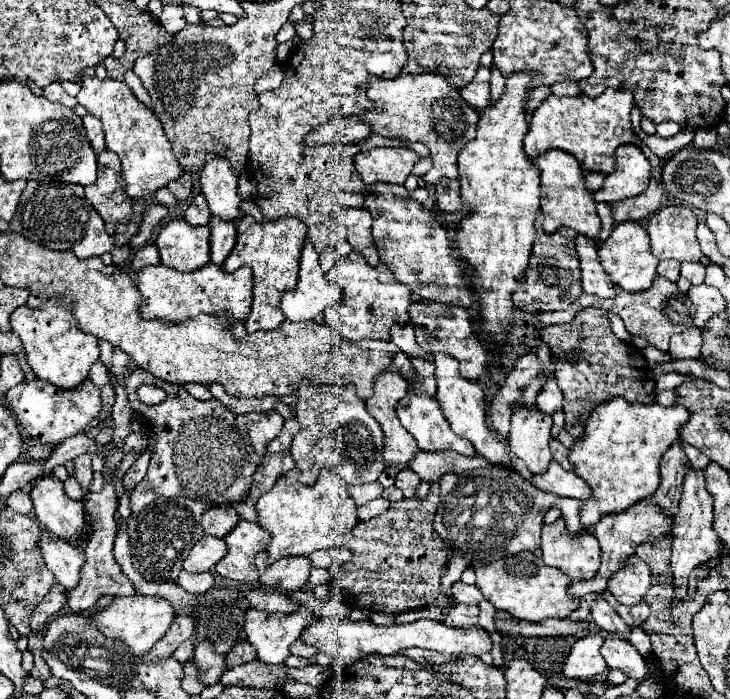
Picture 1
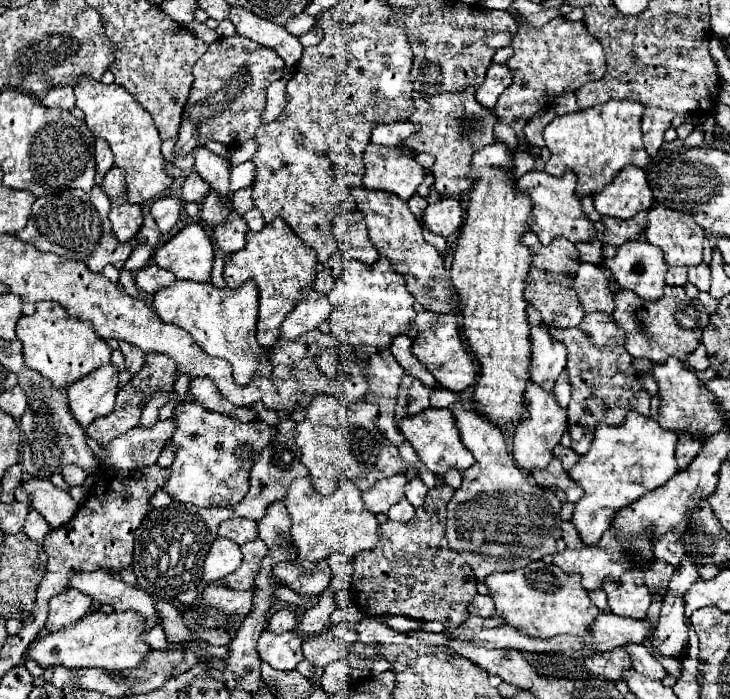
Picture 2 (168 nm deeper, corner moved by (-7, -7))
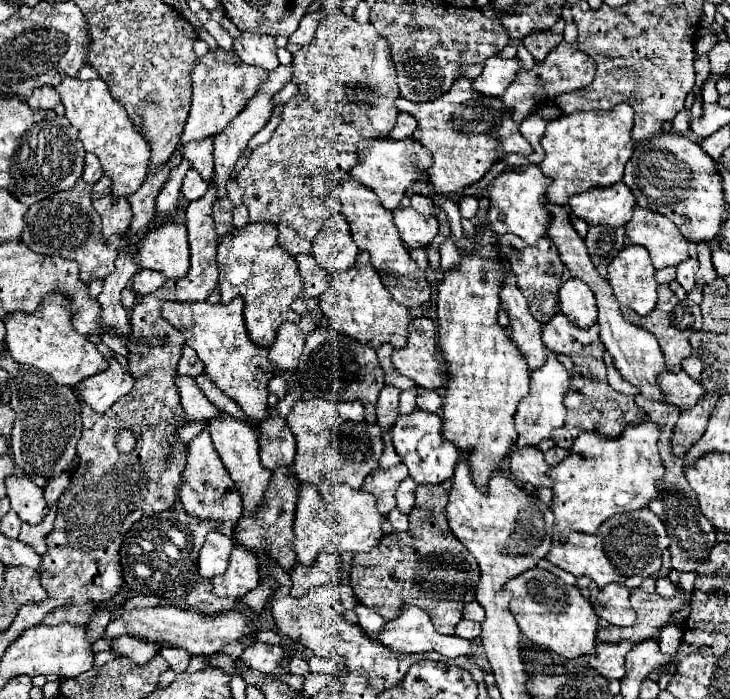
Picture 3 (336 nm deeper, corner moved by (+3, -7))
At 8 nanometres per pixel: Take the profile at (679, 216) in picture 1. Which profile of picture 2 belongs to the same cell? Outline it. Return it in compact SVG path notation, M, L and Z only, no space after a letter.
M664 206L650 208L646 224L646 240L664 252L664 262L668 266L698 266L702 262L704 230L686 212L670 210Z

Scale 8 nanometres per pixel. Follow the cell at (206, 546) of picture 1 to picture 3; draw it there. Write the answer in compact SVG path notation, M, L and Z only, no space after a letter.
M216 530L208 532L206 542L200 550L200 558L198 558L200 576L212 580L214 576L220 576L222 572L226 572L232 548L234 548L234 542L230 538L222 536Z

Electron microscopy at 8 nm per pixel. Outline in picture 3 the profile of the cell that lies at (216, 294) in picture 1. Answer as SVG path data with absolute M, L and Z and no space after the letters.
M240 296L230 304L162 304L162 316L186 336L186 344L204 364L204 374L242 408L254 426L260 426L270 416L268 380L274 376L274 366L268 360L268 348L258 348L248 338L242 310L244 300Z

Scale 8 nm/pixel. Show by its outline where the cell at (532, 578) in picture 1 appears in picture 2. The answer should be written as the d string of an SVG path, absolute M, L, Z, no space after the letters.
M550 558L530 562L526 568L514 572L492 572L486 578L486 586L492 598L476 594L474 600L468 604L468 612L482 618L490 618L494 616L496 604L496 616L502 618L506 624L520 628L528 636L538 638L550 638L556 634L580 636L586 634L592 620L600 614L600 610L592 604L588 592L582 588L580 576L572 576L558 570Z

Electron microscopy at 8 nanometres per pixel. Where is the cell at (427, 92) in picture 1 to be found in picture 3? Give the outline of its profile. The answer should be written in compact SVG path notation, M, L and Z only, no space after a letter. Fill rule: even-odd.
M460 78L452 84L450 92L436 98L434 102L420 102L414 104L404 100L402 96L396 98L396 106L402 112L412 114L418 120L418 128L414 130L412 138L418 140L422 146L432 150L434 166L430 168L430 184L438 194L452 194L458 192L474 182L478 182L494 162L506 156L504 142L506 138L516 134L516 154L530 154L530 144L520 136L518 124L512 120L512 112L504 106L498 98L476 92L472 88L472 80ZM498 106L498 108L494 108Z

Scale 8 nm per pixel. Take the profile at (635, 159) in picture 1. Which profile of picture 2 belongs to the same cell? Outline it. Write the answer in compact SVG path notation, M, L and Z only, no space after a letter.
M626 166L616 174L612 184L594 194L594 208L602 216L632 218L640 210L654 204L652 190L646 180L646 172L638 166Z

